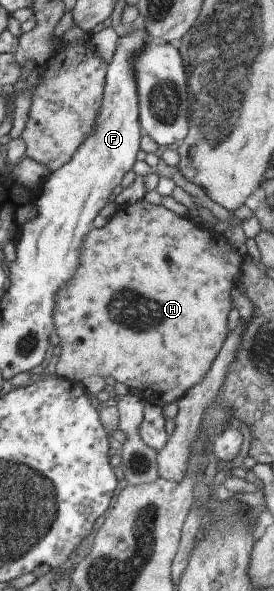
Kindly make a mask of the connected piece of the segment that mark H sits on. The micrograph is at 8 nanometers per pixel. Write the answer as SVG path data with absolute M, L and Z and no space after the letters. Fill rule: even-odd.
M140 199L133 204L121 205L117 212L108 218L107 224L101 228L91 228L89 234L81 242L81 254L79 254L79 266L73 278L69 282L63 282L57 290L53 302L53 326L55 335L59 337L59 357L55 366L55 375L69 381L82 381L83 378L96 375L102 379L111 376L117 383L138 390L138 395L149 405L164 407L167 404L177 402L193 386L202 382L209 368L211 368L215 356L217 356L228 328L226 326L228 313L231 310L231 288L239 279L242 256L237 250L227 244L222 235L200 227L188 217L178 216L175 212L163 208L161 205L149 204Z

